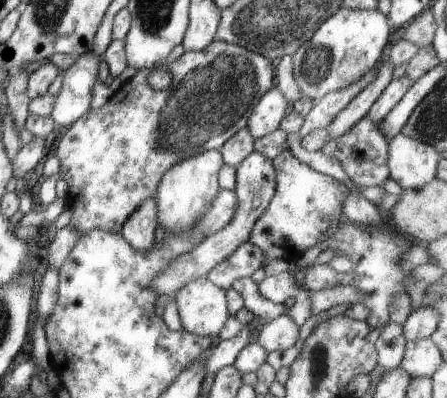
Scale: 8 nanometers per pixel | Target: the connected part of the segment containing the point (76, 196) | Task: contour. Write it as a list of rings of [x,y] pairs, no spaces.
[[[213,40],[204,49],[200,51],[184,51],[184,53],[177,57],[171,63],[163,63],[167,67],[167,71],[171,73],[171,85],[167,89],[151,89],[147,83],[147,75],[151,73],[149,69],[141,69],[126,80],[120,88],[113,92],[113,95],[101,105],[99,108],[93,108],[85,111],[61,136],[55,149],[55,156],[59,160],[58,177],[65,181],[67,185],[66,190],[66,204],[67,209],[71,212],[71,217],[67,225],[71,225],[73,229],[77,229],[79,235],[91,231],[91,229],[99,229],[105,233],[120,233],[125,219],[137,209],[145,199],[149,197],[154,198],[154,194],[165,171],[175,163],[184,161],[187,157],[193,157],[203,151],[218,150],[221,145],[232,137],[239,129],[246,126],[249,115],[253,112],[257,101],[261,98],[263,93],[266,93],[272,86],[274,86],[274,69],[271,67],[271,61],[267,57],[259,54],[249,52],[243,47],[224,43],[223,41]]]

